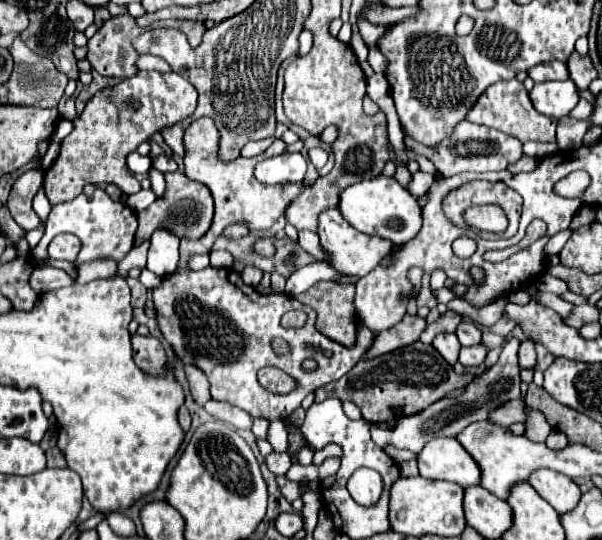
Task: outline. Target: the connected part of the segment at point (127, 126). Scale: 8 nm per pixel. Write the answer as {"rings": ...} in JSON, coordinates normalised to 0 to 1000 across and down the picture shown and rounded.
{"rings":[[[233,131],[189,161],[159,172],[123,220],[123,243],[103,257],[103,283],[73,320],[73,357],[86,380],[123,369],[143,343],[189,339],[206,361],[233,354],[233,335],[213,317],[209,287],[266,239],[316,217],[326,202],[326,165],[296,135]]]}

